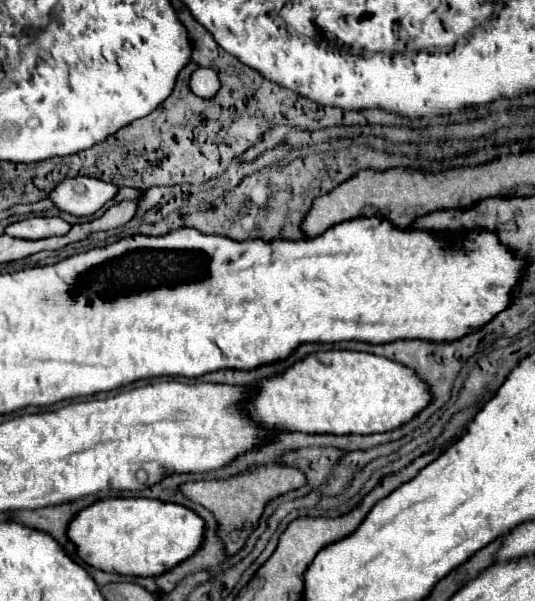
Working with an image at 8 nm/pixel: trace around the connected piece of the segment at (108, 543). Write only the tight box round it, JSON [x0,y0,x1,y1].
[67,499,203,577]

